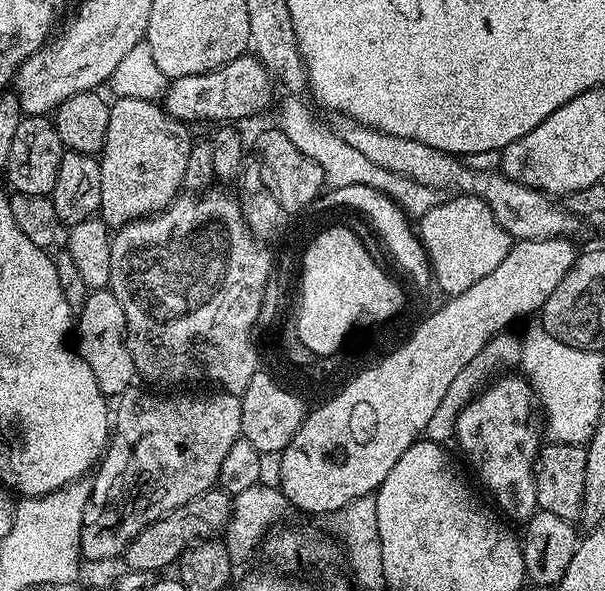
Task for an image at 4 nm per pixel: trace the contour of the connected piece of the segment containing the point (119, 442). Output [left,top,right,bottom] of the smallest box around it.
[80,386,242,560]

